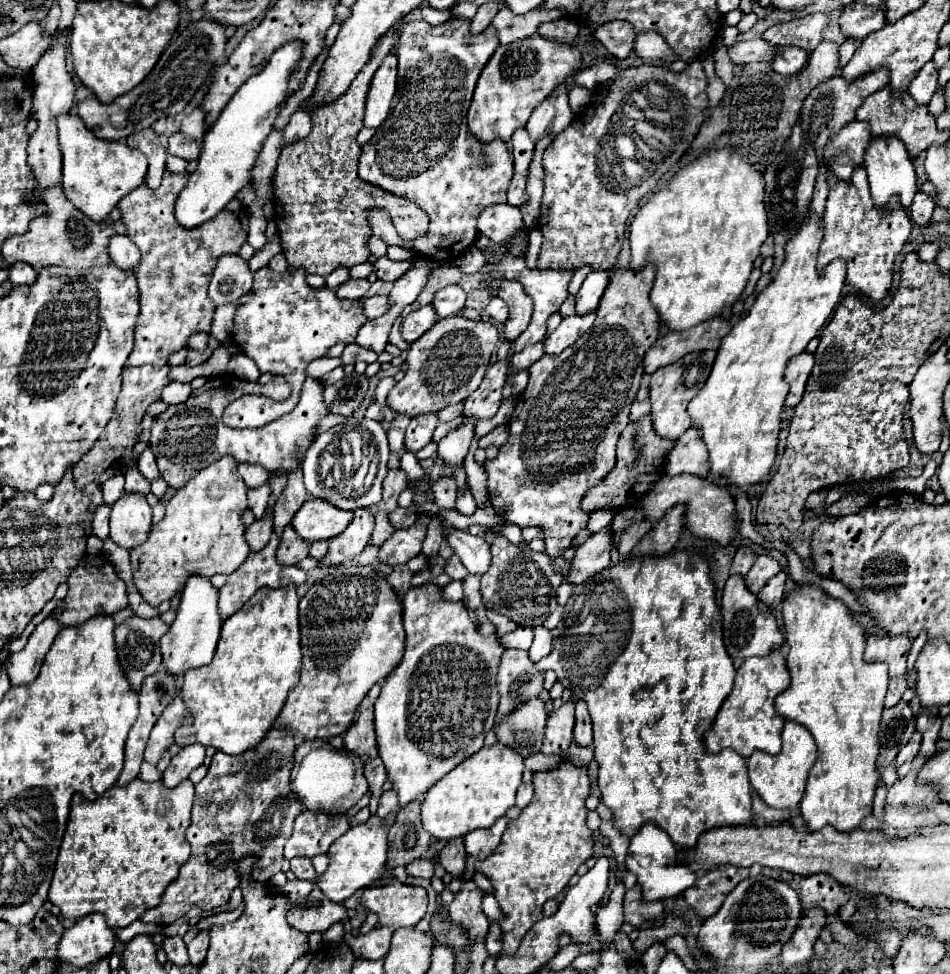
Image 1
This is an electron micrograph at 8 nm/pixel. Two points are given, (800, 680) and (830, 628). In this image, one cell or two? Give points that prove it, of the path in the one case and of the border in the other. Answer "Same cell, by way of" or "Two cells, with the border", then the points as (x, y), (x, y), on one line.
Same cell, by way of (811, 651)

